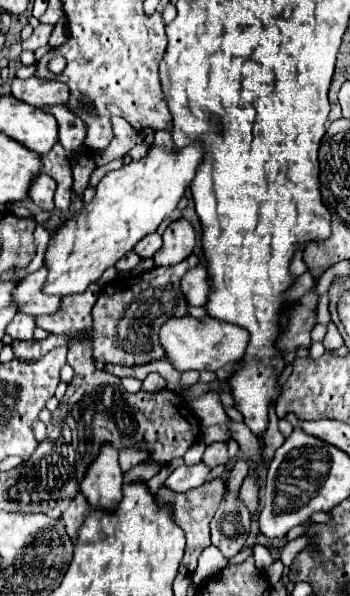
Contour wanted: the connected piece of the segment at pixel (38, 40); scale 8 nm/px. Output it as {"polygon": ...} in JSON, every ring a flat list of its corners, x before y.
{"polygon":[[40,23,40,25,34,29,34,33,32,33,26,41,22,41,22,49,36,51,38,47,48,45,48,39,50,39,52,31,54,31,54,25,44,25,44,23]]}

